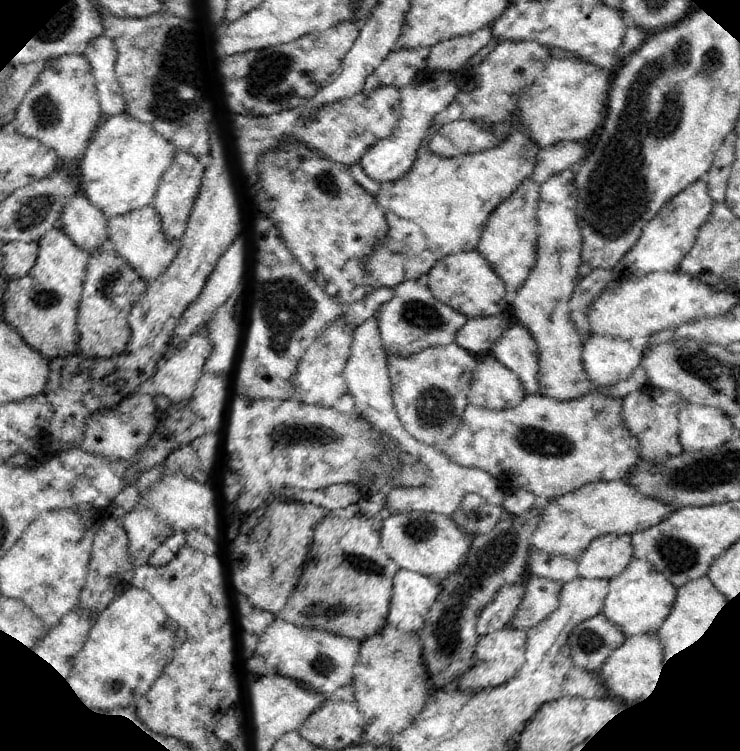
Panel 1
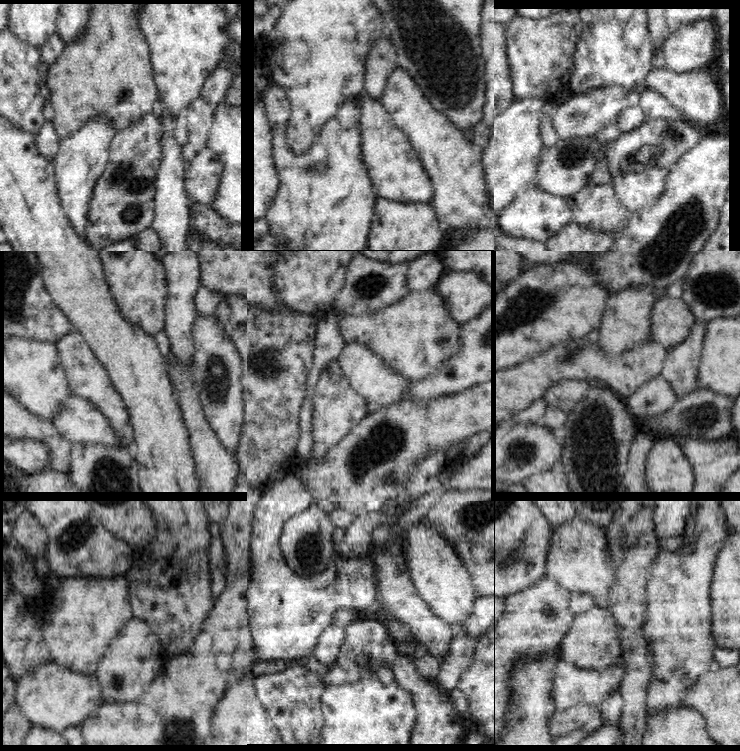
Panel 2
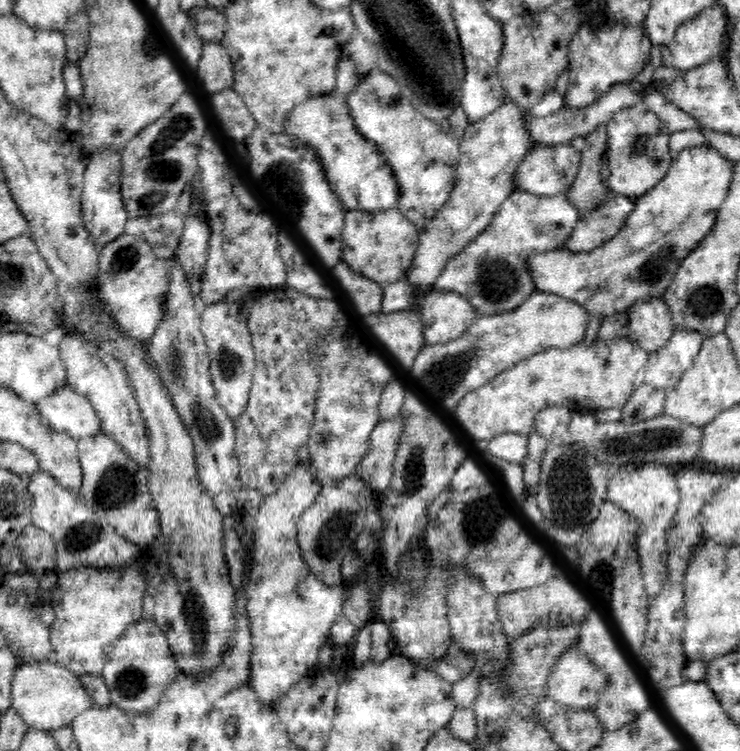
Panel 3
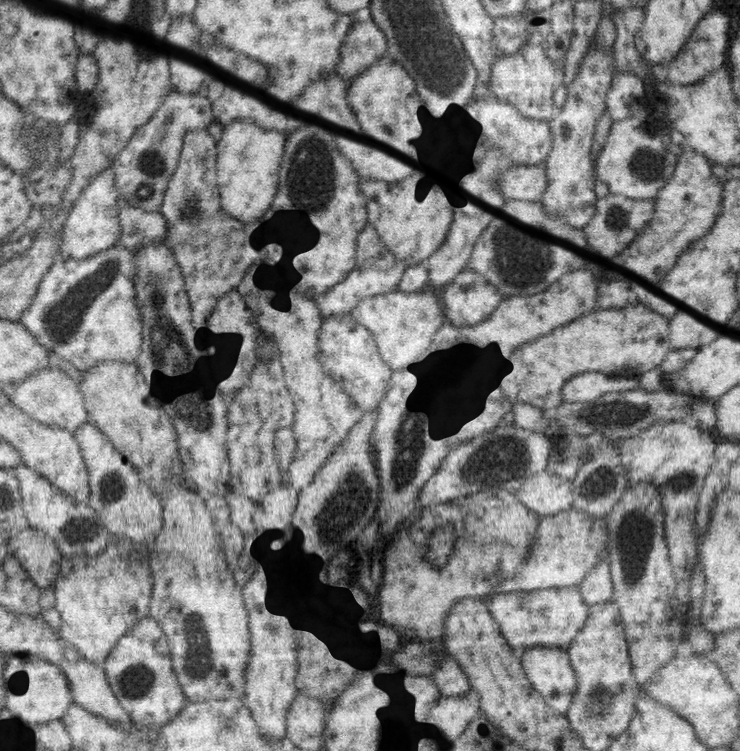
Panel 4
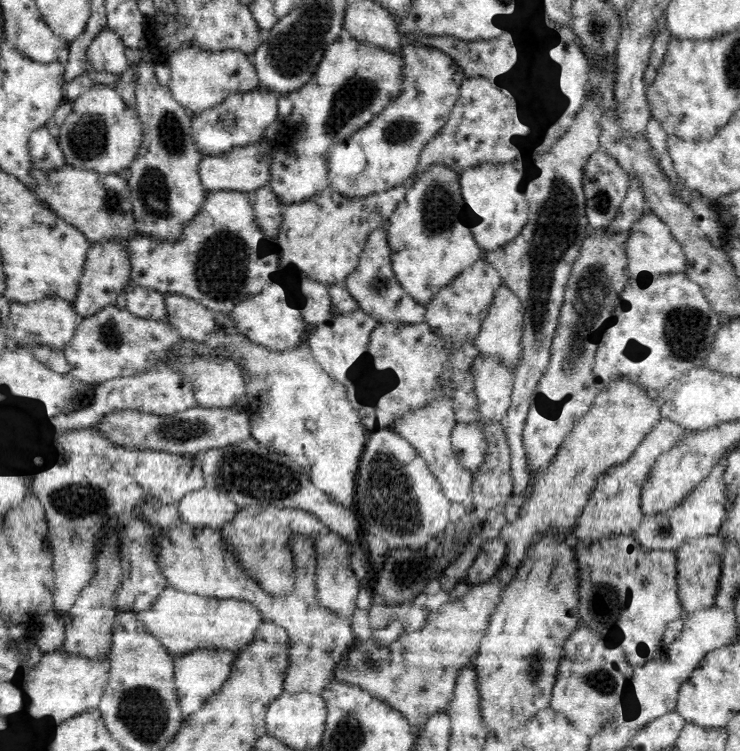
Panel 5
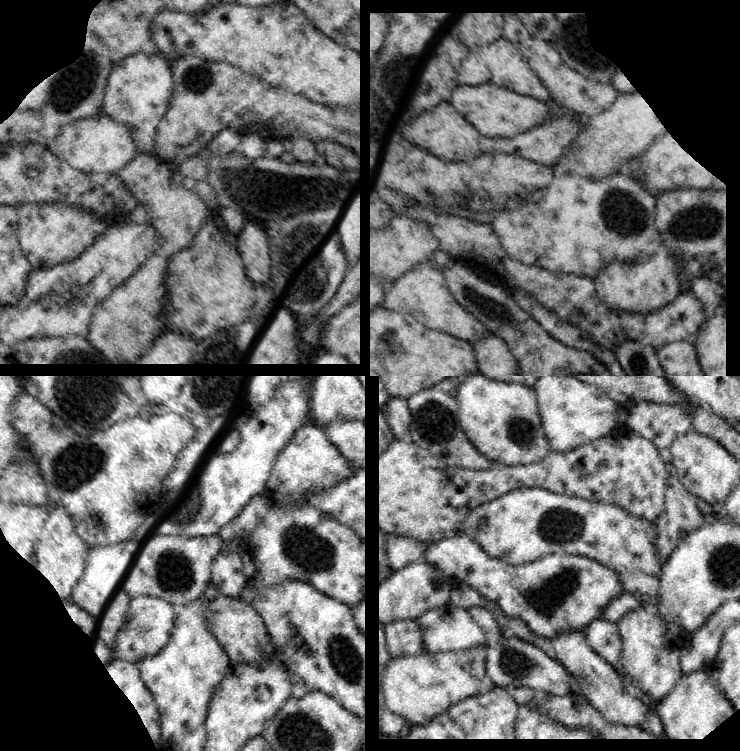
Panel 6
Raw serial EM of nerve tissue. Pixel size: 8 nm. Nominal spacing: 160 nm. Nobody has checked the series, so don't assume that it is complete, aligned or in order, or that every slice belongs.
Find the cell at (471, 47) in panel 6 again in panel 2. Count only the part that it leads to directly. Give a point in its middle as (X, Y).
(28, 531)

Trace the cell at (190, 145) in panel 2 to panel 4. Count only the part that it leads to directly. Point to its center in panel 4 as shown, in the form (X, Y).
(216, 253)

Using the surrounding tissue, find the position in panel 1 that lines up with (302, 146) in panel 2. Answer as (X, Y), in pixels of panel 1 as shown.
(451, 156)

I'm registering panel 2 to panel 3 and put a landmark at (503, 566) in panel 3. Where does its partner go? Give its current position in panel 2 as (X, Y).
(487, 570)

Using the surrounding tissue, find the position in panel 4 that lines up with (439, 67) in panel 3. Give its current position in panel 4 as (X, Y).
(445, 69)

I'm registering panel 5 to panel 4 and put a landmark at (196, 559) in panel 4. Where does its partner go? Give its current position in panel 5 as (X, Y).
(546, 565)

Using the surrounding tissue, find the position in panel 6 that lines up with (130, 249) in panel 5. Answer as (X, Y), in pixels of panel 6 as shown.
(250, 620)

